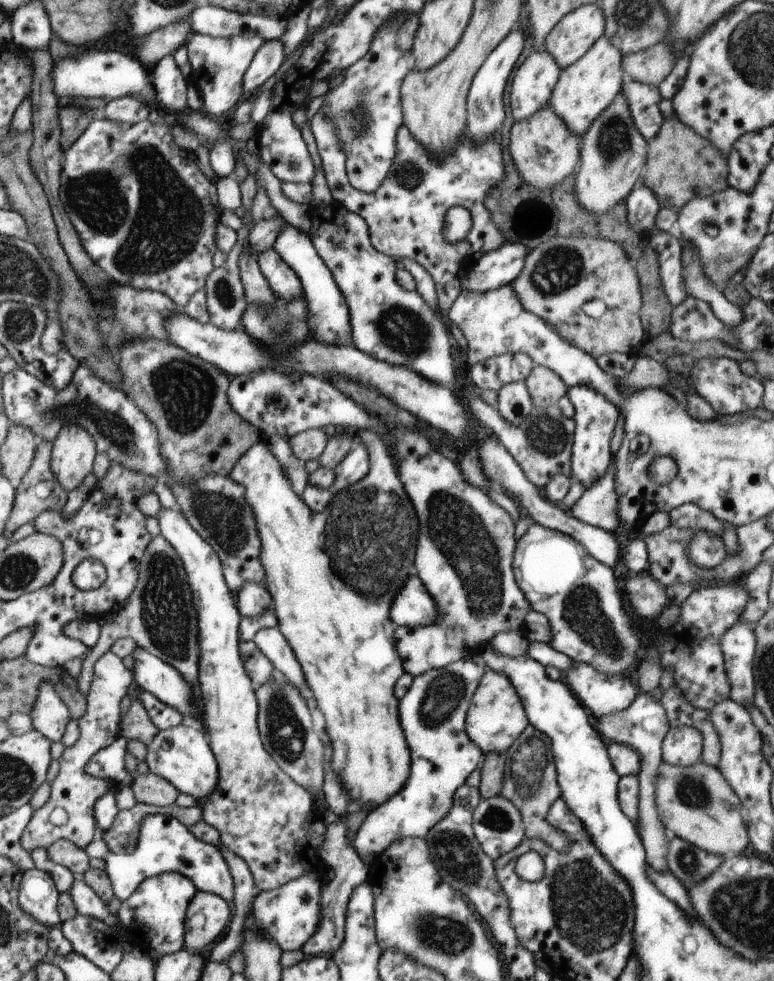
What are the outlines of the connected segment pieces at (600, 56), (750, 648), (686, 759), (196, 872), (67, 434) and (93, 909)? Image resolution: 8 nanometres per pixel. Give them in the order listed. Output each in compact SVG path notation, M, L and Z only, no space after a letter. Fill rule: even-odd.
M601 36L575 64L561 70L547 106L557 118L561 118L561 124L565 124L571 136L577 136L581 140L593 120L603 114L611 100L621 92L621 84L625 80L621 72L621 56L623 54L605 36Z
M741 618L719 640L725 658L725 672L731 682L731 700L741 704L755 694L753 658L755 658L755 626Z
M677 726L667 732L661 744L663 764L677 768L687 768L701 760L703 754L703 736L697 728Z
M153 814L153 816L145 818L141 824L141 830L139 830L137 846L133 846L133 850L127 850L121 854L107 852L101 860L105 862L103 870L111 882L113 894L121 902L129 900L131 894L141 886L143 880L161 876L161 874L181 874L191 880L191 884L195 886L197 892L217 894L229 906L233 902L235 884L233 884L231 872L229 872L221 852L213 844L207 844L207 842L195 838L185 824L181 824L179 820L175 820L171 816Z
M79 426L63 428L51 448L51 472L59 486L69 494L83 484L95 466L93 436Z
M77 876L67 892L73 898L73 906L77 910L77 914L89 916L89 918L97 918L103 920L107 926L113 926L117 916L111 916L105 908L105 902L85 884L85 880L81 876Z

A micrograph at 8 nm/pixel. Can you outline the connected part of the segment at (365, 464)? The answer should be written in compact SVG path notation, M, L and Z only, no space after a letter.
M357 440L351 452L335 466L335 484L333 488L343 488L359 478L367 476L369 472L369 450L363 440Z

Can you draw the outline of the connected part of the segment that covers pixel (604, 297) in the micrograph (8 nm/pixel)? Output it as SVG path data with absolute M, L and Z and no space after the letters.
M549 238L527 252L523 270L511 286L527 312L543 318L563 340L577 346L581 352L587 352L593 356L593 360L603 354L627 354L631 358L643 354L641 348L647 336L639 318L643 304L641 284L633 262L629 262L625 250L619 244L595 238Z

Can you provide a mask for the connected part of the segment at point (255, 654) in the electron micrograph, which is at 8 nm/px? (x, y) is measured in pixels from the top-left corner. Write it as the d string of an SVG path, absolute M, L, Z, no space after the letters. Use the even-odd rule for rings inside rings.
M239 642L239 656L243 660L243 668L253 684L253 688L263 688L273 680L273 664L263 656L263 652L255 646L255 642Z

